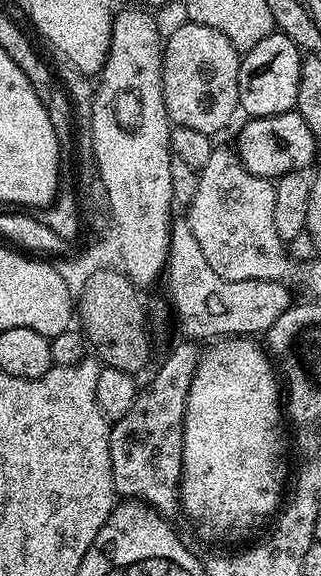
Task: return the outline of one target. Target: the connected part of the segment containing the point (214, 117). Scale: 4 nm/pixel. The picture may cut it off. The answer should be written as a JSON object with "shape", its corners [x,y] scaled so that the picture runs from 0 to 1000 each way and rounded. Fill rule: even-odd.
{"shape":[[[583,40],[548,52],[548,59],[514,64],[505,87],[505,155],[511,156],[511,184],[530,200],[533,217],[558,222],[586,222],[592,226],[623,226],[623,233],[648,233],[657,240],[676,238],[676,229],[692,229],[729,208],[729,200],[745,200],[741,186],[741,137],[748,135],[748,92],[685,59],[685,52],[660,52],[660,45],[623,45],[620,42]]]}

